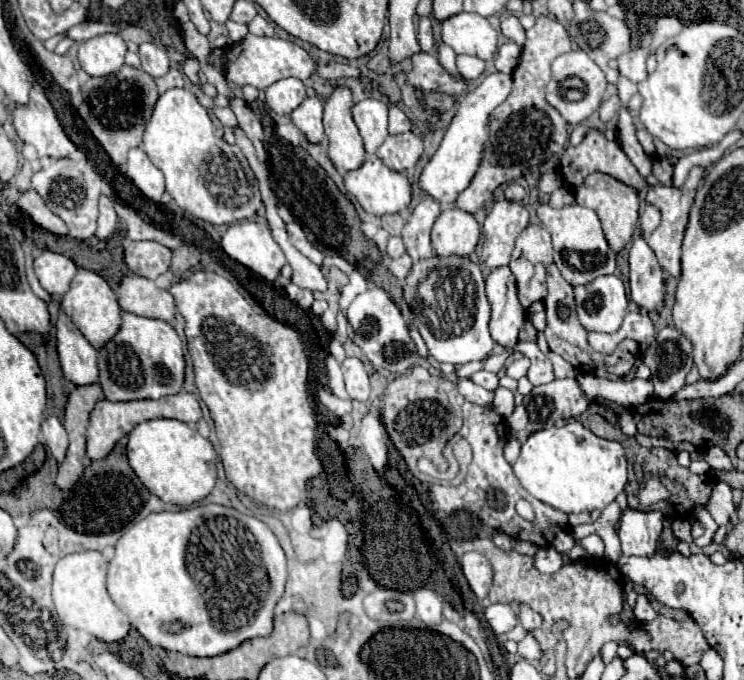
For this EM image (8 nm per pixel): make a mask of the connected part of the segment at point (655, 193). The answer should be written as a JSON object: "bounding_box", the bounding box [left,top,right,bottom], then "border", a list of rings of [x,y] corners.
{"bounding_box":[645,166,705,278],"border":[[[695,166],[695,168],[691,168],[691,172],[689,172],[689,176],[687,176],[687,180],[685,180],[685,184],[681,188],[675,188],[675,186],[655,186],[655,188],[647,190],[647,196],[645,196],[645,202],[653,204],[655,208],[659,208],[661,216],[663,216],[661,224],[657,226],[657,230],[651,232],[647,242],[653,248],[661,268],[669,276],[673,276],[673,278],[681,276],[681,244],[683,244],[687,222],[689,222],[689,210],[691,210],[691,204],[693,204],[699,180],[703,178],[703,172],[705,172],[703,168]]]}

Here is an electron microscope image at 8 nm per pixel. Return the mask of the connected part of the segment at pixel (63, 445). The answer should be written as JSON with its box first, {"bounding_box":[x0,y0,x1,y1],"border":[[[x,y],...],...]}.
{"bounding_box":[43,416,67,462],"border":[[[49,416],[47,420],[43,420],[43,438],[47,448],[51,450],[51,454],[57,458],[57,462],[63,462],[65,452],[67,452],[67,432],[63,428],[63,424],[59,422],[57,416]]]}

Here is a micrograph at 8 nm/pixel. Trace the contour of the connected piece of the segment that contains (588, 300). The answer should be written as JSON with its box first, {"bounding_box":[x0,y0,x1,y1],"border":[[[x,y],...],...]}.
{"bounding_box":[575,274,627,332],"border":[[[615,274],[575,286],[575,302],[579,322],[589,332],[617,332],[627,314],[625,286]]]}

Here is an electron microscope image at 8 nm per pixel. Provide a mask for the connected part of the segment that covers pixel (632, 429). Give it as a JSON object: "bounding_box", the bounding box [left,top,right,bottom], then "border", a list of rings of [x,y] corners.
{"bounding_box":[619,410,637,436],"border":[[[625,410],[621,416],[619,416],[619,426],[621,426],[621,430],[625,432],[626,436],[637,436],[637,426],[635,426],[635,422],[633,422],[633,416]]]}

